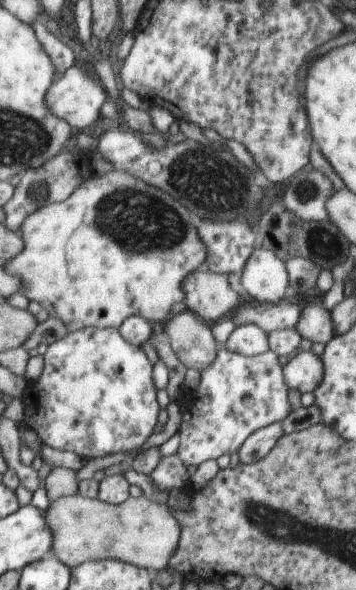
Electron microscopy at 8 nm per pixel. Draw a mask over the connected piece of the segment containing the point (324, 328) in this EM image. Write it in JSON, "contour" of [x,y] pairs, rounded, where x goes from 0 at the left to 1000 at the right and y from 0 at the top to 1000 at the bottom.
{"contour":[[[879,507],[846,527],[846,539],[829,554],[851,571],[882,581],[919,583],[944,571],[933,531],[893,507]]]}

